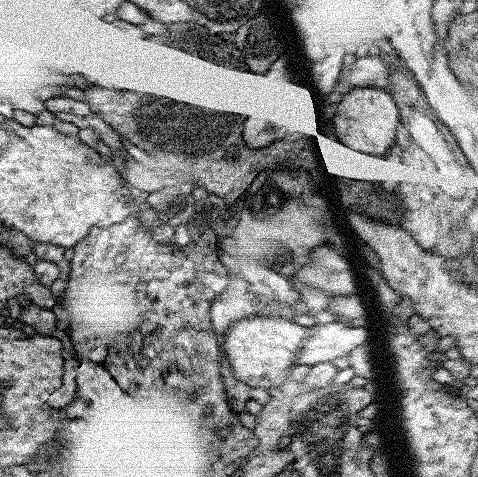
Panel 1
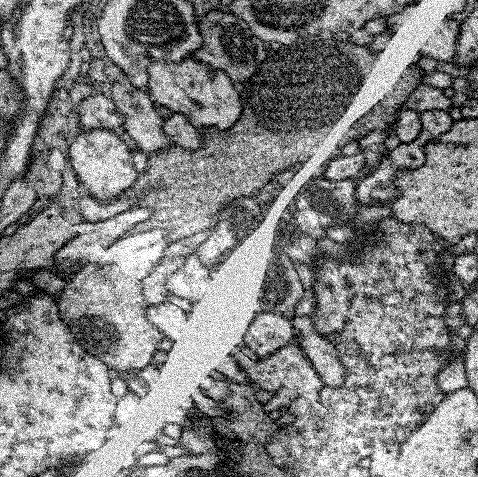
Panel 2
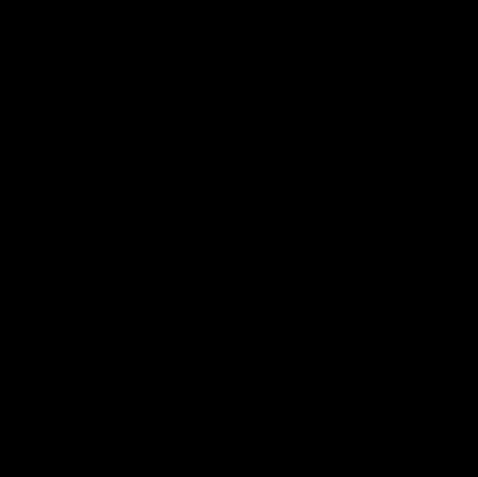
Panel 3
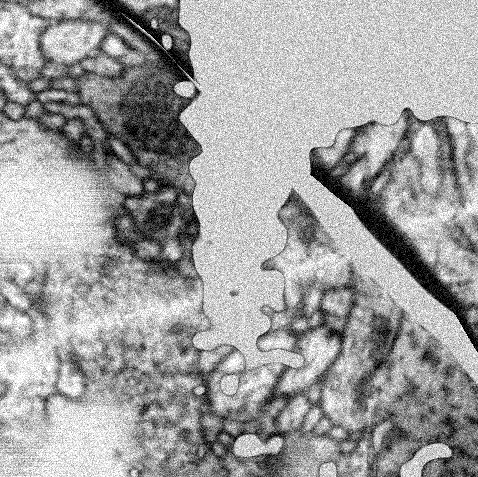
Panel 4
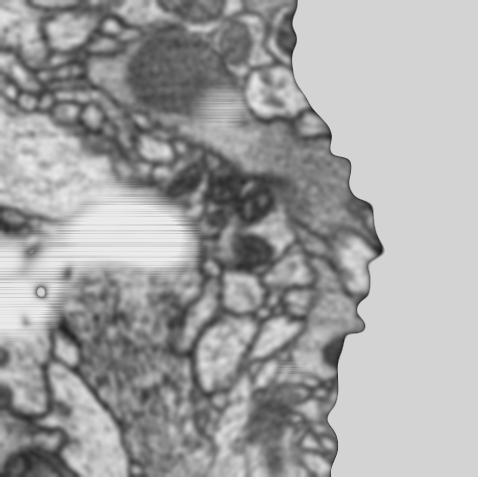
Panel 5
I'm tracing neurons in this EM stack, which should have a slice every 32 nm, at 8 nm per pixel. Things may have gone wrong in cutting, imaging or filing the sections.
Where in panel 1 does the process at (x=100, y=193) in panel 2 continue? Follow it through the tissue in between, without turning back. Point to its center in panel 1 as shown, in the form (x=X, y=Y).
(x=366, y=121)

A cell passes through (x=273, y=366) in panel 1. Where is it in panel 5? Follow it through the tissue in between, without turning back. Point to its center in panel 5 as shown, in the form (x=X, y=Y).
(x=219, y=357)

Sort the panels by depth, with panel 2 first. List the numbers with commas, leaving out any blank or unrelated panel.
2, 5, 4, 1

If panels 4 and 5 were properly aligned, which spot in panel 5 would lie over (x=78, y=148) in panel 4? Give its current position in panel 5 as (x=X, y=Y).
(x=98, y=132)

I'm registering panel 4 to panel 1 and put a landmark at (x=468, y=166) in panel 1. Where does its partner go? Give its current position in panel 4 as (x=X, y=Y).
(x=452, y=170)

